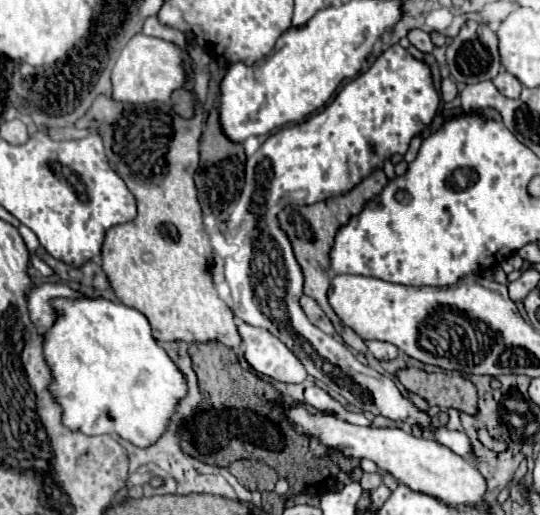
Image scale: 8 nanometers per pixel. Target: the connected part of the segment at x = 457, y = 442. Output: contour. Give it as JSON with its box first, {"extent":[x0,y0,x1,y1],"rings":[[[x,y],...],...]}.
{"extent":[423,427,475,459],"rings":[[[441,427],[433,433],[429,431],[423,431],[425,437],[435,437],[441,445],[449,447],[453,453],[461,455],[461,457],[467,457],[467,459],[475,459],[475,453],[471,449],[471,439],[463,433],[463,431],[451,431],[447,427]]]}

